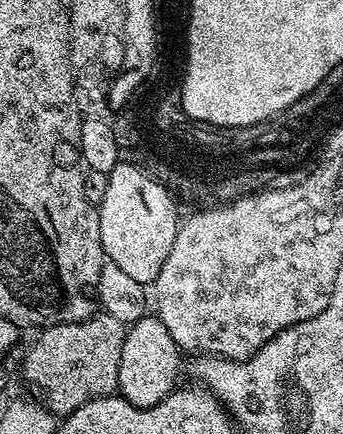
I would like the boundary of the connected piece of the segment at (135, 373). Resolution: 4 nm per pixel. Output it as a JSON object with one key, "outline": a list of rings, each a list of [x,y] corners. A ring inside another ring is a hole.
{"outline":[[[147,313],[141,320],[128,324],[123,341],[123,357],[119,357],[117,391],[122,399],[136,407],[159,405],[178,386],[182,352],[167,333],[167,325],[156,314]]]}

